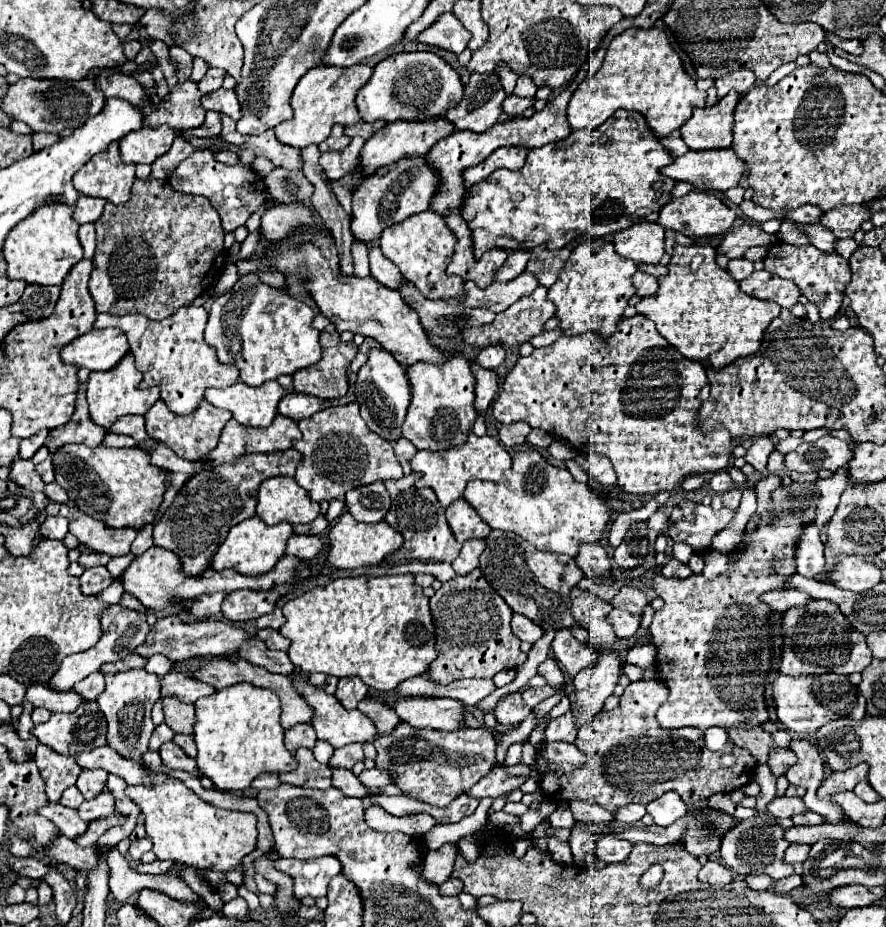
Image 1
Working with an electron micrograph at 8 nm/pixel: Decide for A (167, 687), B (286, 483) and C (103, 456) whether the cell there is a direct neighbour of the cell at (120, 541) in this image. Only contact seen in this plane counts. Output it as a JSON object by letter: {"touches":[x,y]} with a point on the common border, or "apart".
{"A":"apart","B":"apart","C":{"touches":[101,520]}}

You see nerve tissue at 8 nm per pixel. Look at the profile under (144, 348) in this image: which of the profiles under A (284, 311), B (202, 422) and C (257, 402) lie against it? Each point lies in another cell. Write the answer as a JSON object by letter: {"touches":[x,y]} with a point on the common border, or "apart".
{"A":{"touches":[215,350]},"B":{"touches":[179,413]},"C":{"touches":[218,388]}}

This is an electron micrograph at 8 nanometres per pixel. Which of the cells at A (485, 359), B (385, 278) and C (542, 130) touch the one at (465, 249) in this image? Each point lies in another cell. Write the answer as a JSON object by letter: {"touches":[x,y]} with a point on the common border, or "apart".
{"A":"apart","B":"apart","C":{"touches":[453,208]}}

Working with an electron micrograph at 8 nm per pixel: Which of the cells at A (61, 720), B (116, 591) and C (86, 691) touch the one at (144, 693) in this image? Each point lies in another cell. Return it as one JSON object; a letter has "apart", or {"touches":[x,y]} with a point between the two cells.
{"A":{"touches":[104,719]},"B":"apart","C":{"touches":[104,688]}}

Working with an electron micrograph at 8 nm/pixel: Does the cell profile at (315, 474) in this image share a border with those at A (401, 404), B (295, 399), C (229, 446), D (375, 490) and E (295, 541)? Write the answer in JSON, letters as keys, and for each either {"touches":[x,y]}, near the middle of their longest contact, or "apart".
{"A":{"touches":[368,425]},"B":{"touches":[315,413]},"C":{"touches":[299,433]},"D":{"touches":[361,485]},"E":"apart"}

